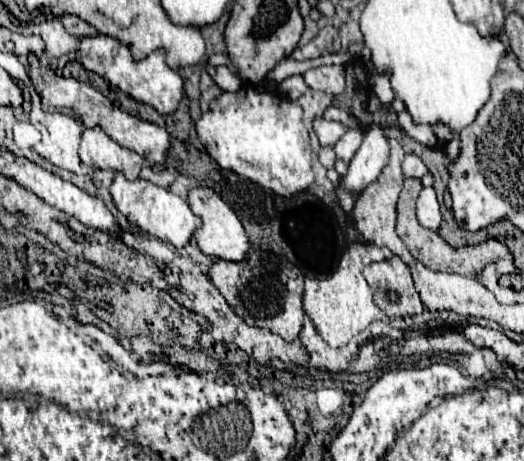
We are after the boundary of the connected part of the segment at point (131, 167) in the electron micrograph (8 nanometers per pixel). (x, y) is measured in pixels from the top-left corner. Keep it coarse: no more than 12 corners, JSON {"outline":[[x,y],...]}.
{"outline":[[100,126],[84,130],[78,154],[86,166],[136,180],[140,154],[118,146]]}

